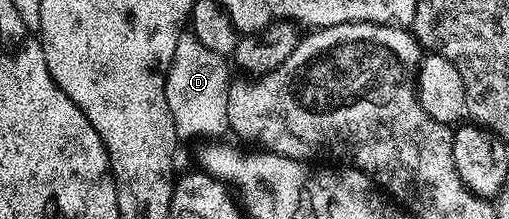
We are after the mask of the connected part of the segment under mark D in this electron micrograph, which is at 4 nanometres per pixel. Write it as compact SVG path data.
M181 32L174 47L172 66L168 68L168 76L164 79L166 103L181 138L198 133L212 137L229 132L227 103L230 76L224 61L227 60L221 54L210 51L210 47L202 47L200 40L192 36L191 32Z

